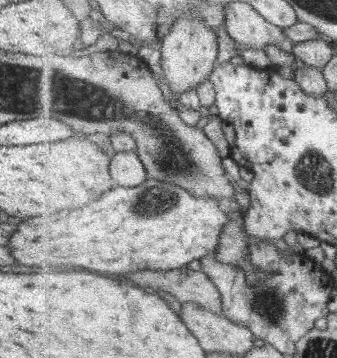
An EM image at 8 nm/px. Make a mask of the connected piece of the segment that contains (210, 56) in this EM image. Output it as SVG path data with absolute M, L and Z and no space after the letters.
M190 15L172 27L172 30L164 37L161 51L160 67L168 82L166 87L178 97L189 90L196 89L199 84L203 84L212 76L217 56L219 56L217 34L207 24L204 24L204 21L200 20L200 16L195 19Z

